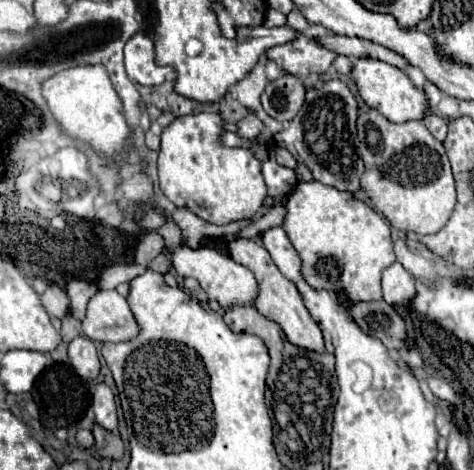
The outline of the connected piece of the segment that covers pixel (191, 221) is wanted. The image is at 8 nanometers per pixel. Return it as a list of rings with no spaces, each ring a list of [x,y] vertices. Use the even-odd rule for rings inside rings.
[[[176,208],[172,218],[180,226],[182,238],[186,240],[186,244],[190,248],[200,246],[210,236],[236,234],[236,232],[240,232],[240,230],[244,230],[244,228],[248,228],[252,224],[252,220],[238,220],[238,222],[228,224],[228,226],[216,226],[216,224],[210,224],[210,222],[198,218],[196,214],[192,214],[190,210],[184,210],[184,208]]]

